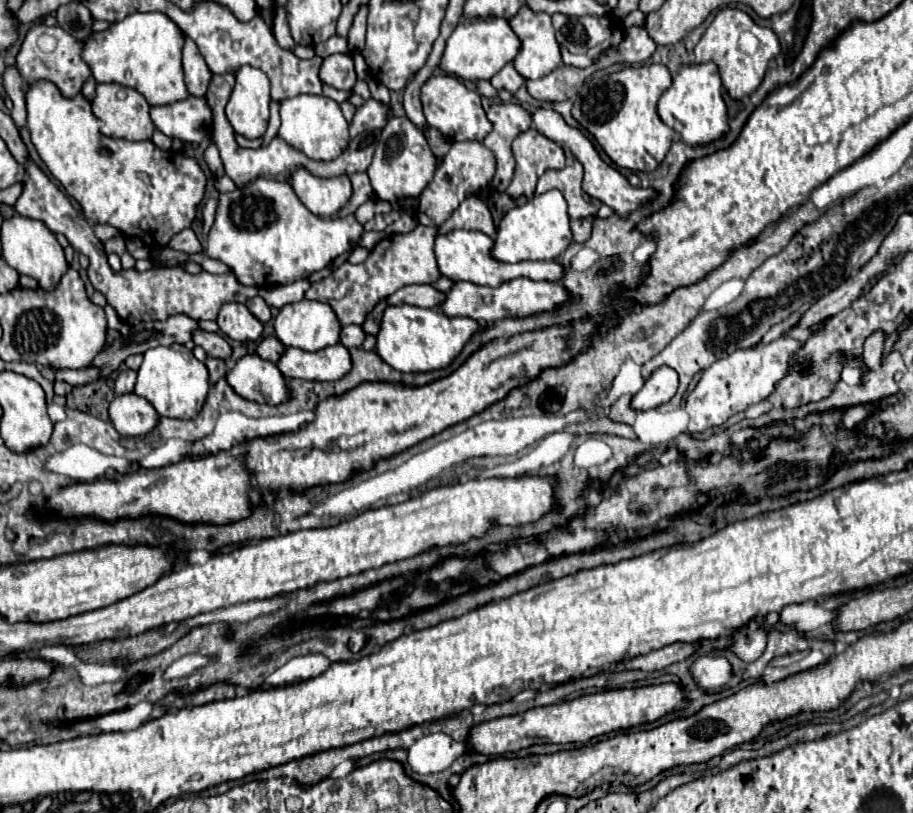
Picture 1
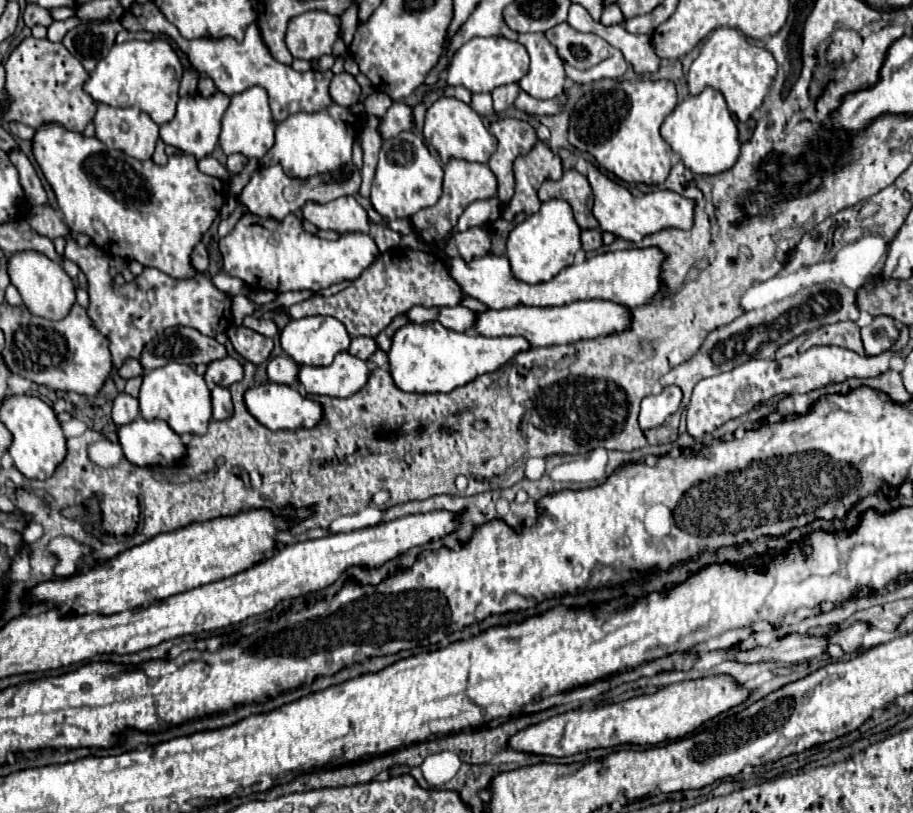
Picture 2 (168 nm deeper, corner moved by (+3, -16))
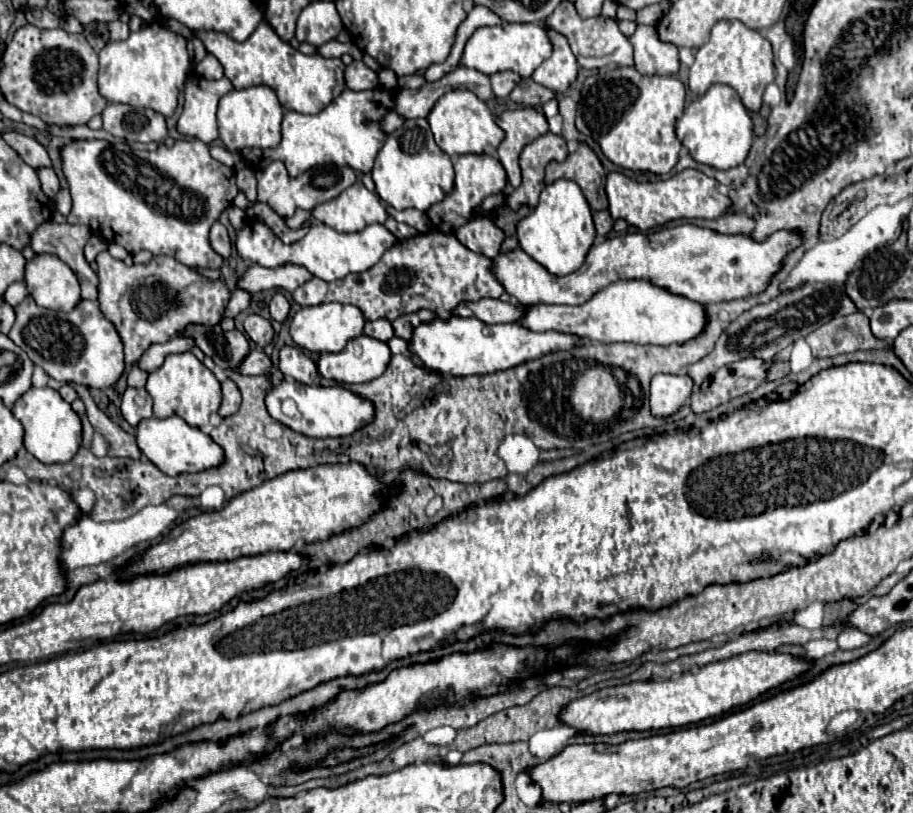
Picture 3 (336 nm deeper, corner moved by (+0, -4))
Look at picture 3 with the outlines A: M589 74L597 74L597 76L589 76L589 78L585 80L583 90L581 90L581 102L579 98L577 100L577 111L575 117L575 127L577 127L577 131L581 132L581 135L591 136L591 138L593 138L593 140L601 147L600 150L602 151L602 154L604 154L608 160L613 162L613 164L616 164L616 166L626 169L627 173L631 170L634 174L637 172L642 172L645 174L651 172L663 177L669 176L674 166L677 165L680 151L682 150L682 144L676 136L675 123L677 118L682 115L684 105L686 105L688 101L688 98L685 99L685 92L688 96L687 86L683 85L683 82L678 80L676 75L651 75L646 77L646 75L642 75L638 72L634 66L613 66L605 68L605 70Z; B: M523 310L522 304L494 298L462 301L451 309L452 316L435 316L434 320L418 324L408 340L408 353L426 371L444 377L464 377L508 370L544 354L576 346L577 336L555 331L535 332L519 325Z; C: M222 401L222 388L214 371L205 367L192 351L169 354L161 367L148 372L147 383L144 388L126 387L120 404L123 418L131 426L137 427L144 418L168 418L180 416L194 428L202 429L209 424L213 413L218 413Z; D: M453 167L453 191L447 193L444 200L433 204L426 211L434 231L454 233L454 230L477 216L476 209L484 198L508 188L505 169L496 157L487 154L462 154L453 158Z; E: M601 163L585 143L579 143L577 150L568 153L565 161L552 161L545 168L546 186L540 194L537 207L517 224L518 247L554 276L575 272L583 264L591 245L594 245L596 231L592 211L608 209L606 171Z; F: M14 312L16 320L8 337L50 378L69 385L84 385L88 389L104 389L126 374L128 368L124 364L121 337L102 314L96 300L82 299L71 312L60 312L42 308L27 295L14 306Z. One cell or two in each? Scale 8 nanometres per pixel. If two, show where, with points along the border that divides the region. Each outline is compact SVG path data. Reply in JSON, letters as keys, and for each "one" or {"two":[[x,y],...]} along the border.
{"A":"one","B":{"two":[[452,315],[476,317],[489,324],[517,322]]},"C":{"two":[[144,387],[151,398],[151,409],[154,415]]},"D":"one","E":{"two":[[546,185],[560,177],[572,179],[579,186],[591,211]]},"F":"one"}

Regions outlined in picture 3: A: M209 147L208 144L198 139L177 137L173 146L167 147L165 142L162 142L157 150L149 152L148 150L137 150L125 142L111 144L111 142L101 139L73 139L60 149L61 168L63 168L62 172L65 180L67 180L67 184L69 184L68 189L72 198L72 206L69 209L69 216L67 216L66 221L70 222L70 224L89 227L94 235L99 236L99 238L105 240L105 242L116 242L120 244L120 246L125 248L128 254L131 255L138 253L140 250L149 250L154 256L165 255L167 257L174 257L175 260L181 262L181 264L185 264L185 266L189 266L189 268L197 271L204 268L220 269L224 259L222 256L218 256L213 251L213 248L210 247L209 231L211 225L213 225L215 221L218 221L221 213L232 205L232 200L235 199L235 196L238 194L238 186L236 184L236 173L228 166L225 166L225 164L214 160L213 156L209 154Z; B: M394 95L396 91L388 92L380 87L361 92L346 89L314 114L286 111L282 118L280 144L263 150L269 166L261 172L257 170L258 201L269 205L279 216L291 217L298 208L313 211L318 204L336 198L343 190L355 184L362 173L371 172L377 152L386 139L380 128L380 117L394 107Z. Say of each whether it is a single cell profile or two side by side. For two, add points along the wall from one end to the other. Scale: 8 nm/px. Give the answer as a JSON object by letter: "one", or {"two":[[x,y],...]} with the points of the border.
{"A":"one","B":{"two":[[269,161],[281,161],[292,176],[318,164],[328,163],[348,165],[360,174]]}}

